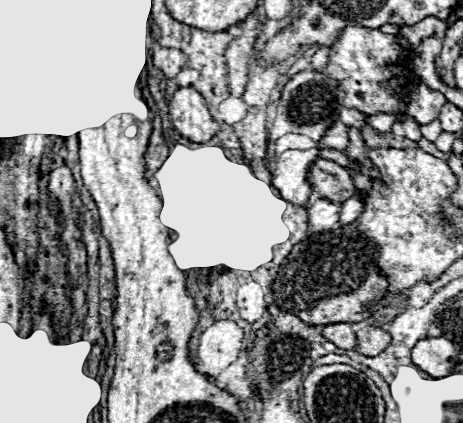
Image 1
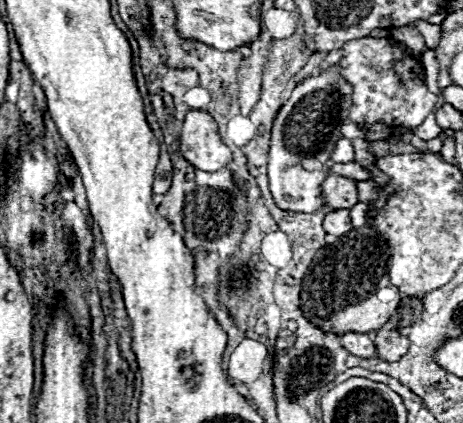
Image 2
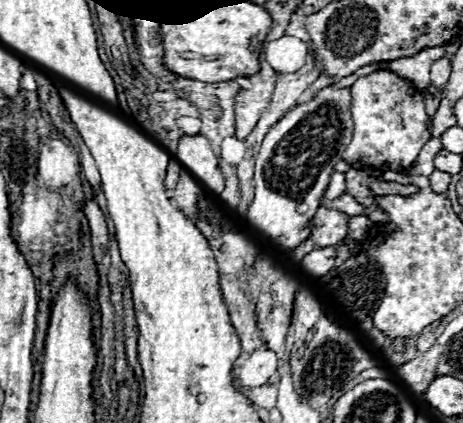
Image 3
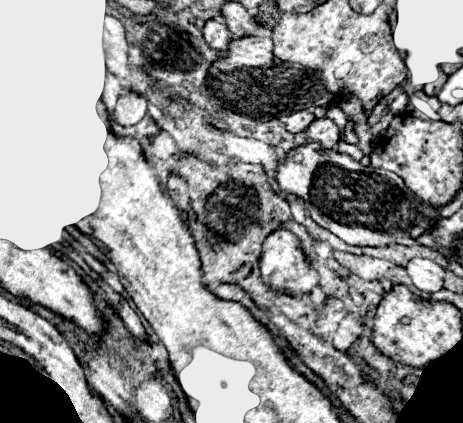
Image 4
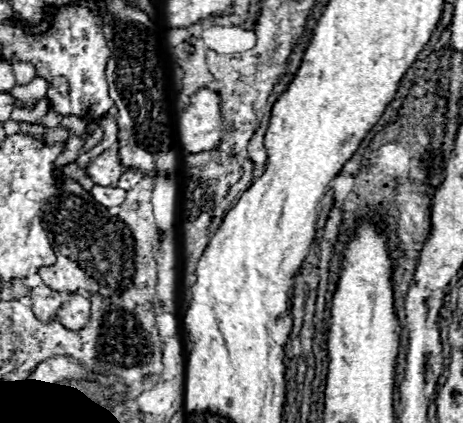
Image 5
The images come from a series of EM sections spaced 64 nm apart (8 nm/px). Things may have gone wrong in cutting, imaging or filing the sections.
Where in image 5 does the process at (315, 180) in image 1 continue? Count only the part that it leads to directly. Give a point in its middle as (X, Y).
(104, 169)

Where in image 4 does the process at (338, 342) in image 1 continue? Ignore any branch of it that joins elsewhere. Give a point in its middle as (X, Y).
(216, 34)

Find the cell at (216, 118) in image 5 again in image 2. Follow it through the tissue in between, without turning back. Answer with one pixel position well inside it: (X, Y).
(201, 143)

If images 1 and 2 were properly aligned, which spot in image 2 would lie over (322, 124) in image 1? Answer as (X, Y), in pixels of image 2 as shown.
(322, 140)

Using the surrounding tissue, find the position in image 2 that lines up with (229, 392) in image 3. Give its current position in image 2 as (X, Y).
(223, 378)

